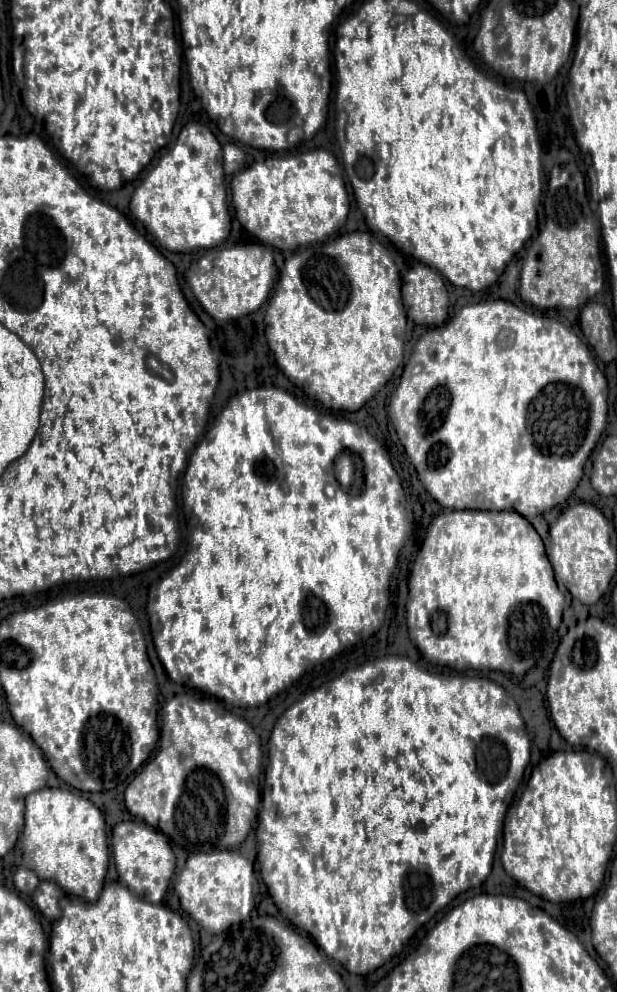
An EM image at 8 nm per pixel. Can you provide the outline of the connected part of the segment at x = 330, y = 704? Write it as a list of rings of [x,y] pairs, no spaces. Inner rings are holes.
[[[387,655],[349,669],[337,679],[312,689],[279,717],[269,739],[269,763],[256,830],[257,861],[261,879],[269,887],[269,895],[273,897],[279,911],[295,927],[307,931],[315,943],[349,973],[367,975],[375,971],[393,955],[397,955],[413,937],[413,933],[451,899],[471,887],[479,887],[487,879],[506,811],[513,801],[519,781],[523,779],[529,753],[531,741],[527,737],[517,703],[505,693],[501,685],[487,678],[459,673],[437,674],[422,668],[408,657]],[[435,821],[439,821],[439,827],[429,827]],[[417,823],[423,823],[421,831],[417,831]],[[309,851],[313,853],[315,867],[309,867]]]

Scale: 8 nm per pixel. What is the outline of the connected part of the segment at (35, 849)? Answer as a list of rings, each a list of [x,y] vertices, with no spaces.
[[[43,787],[25,797],[25,826],[21,833],[23,865],[39,875],[39,879],[57,883],[65,893],[83,897],[85,901],[95,901],[103,889],[103,881],[109,867],[109,845],[105,833],[105,817],[103,813],[85,797],[75,795],[65,789]]]

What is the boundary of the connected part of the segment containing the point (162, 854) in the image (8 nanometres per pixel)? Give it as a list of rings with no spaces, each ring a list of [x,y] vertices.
[[[123,821],[113,829],[111,847],[113,847],[113,859],[119,873],[119,881],[125,883],[141,899],[149,903],[161,903],[169,887],[171,875],[175,871],[175,855],[171,851],[169,839],[161,831],[149,827],[147,823]]]

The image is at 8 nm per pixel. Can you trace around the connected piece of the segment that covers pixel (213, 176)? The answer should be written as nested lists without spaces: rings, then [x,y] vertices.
[[[188,123],[173,149],[159,159],[135,189],[129,209],[167,251],[185,253],[221,245],[229,237],[232,217],[227,202],[223,151],[211,129],[201,123]]]

